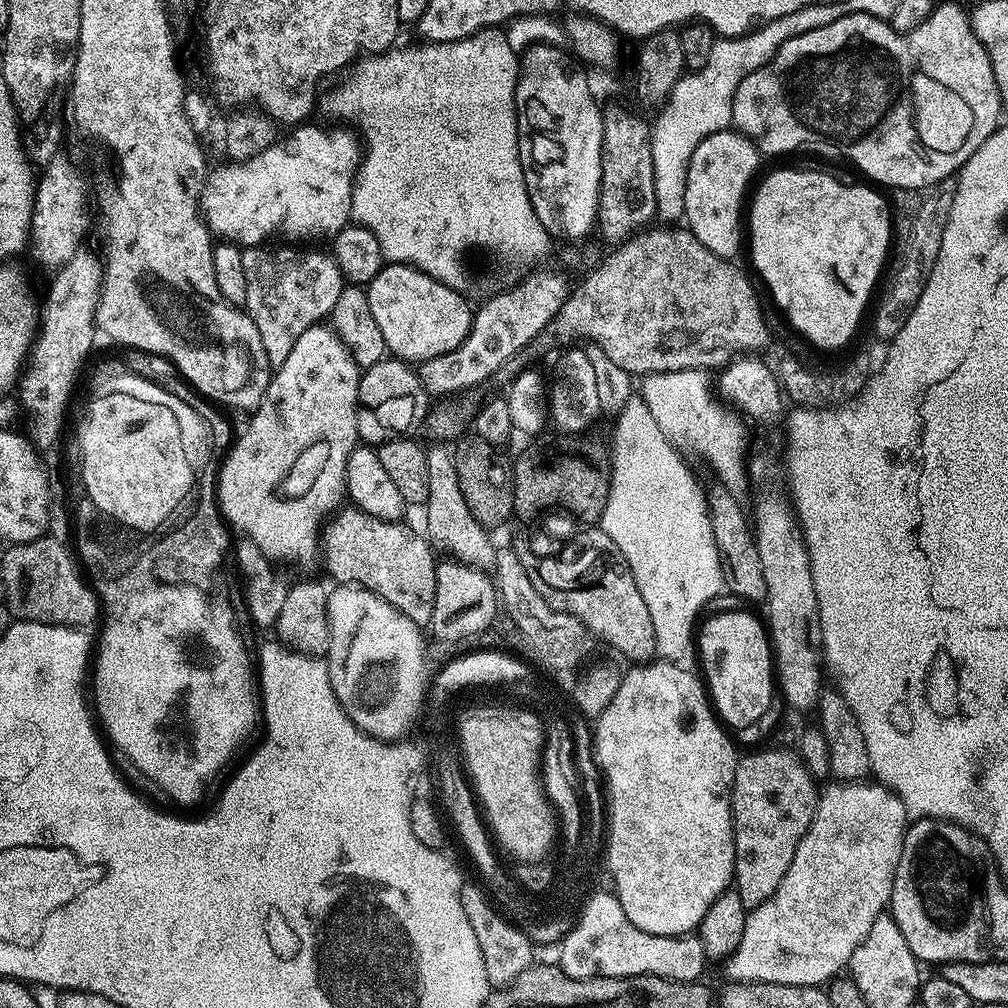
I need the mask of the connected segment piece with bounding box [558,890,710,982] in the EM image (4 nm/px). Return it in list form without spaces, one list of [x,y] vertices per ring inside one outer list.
[[[593,891],[583,901],[576,924],[566,932],[564,941],[560,944],[560,960],[558,966],[575,980],[589,980],[595,976],[661,976],[667,980],[690,982],[703,977],[704,967],[710,964],[706,950],[702,946],[699,935],[685,934],[682,936],[659,936],[646,930],[638,930],[630,918],[626,918],[626,910],[618,902],[618,898],[610,893]]]

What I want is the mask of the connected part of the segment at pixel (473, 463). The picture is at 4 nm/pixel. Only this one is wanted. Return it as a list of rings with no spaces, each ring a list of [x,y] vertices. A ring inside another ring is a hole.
[[[465,434],[455,441],[452,457],[458,470],[458,486],[462,486],[462,498],[466,498],[466,506],[470,506],[470,514],[483,528],[495,530],[499,524],[513,519],[512,507],[512,468],[504,465],[499,456],[497,445],[486,442],[475,434]]]

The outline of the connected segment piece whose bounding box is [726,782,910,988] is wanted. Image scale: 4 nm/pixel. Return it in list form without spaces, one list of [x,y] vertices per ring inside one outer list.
[[[832,782],[828,789],[819,793],[814,810],[814,818],[810,822],[810,830],[798,842],[798,850],[794,850],[794,858],[790,858],[790,870],[786,870],[786,878],[778,882],[778,890],[762,902],[762,906],[751,909],[746,918],[746,930],[742,930],[742,942],[738,942],[738,950],[728,957],[726,967],[728,967],[727,979],[732,982],[743,982],[753,984],[754,982],[766,982],[767,984],[781,984],[782,986],[824,986],[833,978],[839,977],[840,972],[849,967],[854,950],[870,934],[870,926],[874,926],[874,918],[885,915],[892,898],[892,887],[894,886],[894,874],[898,870],[898,862],[902,858],[902,846],[904,845],[904,835],[908,833],[910,827],[910,817],[907,810],[902,806],[902,802],[895,792],[885,788],[879,782]]]

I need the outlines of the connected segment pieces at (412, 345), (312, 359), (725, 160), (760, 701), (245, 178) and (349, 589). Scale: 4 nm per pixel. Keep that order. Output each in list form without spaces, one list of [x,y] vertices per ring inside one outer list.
[[[385,263],[384,269],[366,285],[366,291],[370,302],[370,314],[374,314],[378,330],[382,330],[385,349],[393,357],[405,362],[419,362],[434,358],[438,354],[446,354],[462,346],[466,334],[472,329],[473,305],[468,305],[460,297],[461,293],[457,289],[430,278],[425,272],[419,272],[409,264]]]
[[[317,326],[306,330],[306,334],[298,337],[298,342],[294,342],[294,347],[290,350],[290,355],[286,357],[286,362],[275,369],[272,374],[272,381],[268,383],[266,394],[262,402],[254,410],[252,421],[244,428],[244,433],[238,435],[234,440],[234,447],[225,455],[225,460],[219,465],[218,471],[218,501],[219,509],[223,513],[225,521],[233,529],[235,527],[253,544],[260,547],[260,553],[267,560],[280,564],[297,564],[300,568],[308,568],[312,563],[317,563],[318,553],[322,548],[322,529],[326,521],[345,503],[348,487],[346,486],[346,462],[348,456],[358,446],[356,435],[356,403],[358,402],[358,382],[360,381],[361,369],[352,359],[348,348],[341,343],[340,339],[328,326]]]
[[[735,130],[710,134],[710,138],[698,142],[698,150],[694,150],[690,158],[690,170],[686,174],[684,220],[688,231],[694,234],[694,238],[698,238],[698,242],[702,242],[702,246],[706,246],[706,250],[725,258],[736,258],[736,255],[739,254],[740,224],[742,228],[742,213],[746,208],[744,191],[747,190],[748,183],[750,183],[749,188],[753,183],[752,175],[755,174],[760,159],[762,156],[756,145],[748,137]]]
[[[720,612],[698,628],[698,664],[706,681],[706,691],[710,703],[719,719],[729,729],[750,726],[750,722],[758,722],[762,714],[774,703],[774,657],[770,637],[765,625],[756,616],[748,612]]]
[[[312,122],[293,127],[284,144],[277,142],[243,162],[227,162],[221,168],[207,173],[204,190],[200,193],[200,210],[208,231],[224,242],[241,246],[260,246],[272,231],[285,236],[285,241],[320,240],[331,238],[347,228],[352,220],[352,181],[357,179],[362,163],[362,148],[357,137],[346,132],[331,136],[324,128],[315,128]]]
[[[336,586],[328,593],[328,629],[330,630],[330,646],[326,663],[328,673],[330,674],[330,682],[334,694],[338,698],[338,702],[342,706],[342,710],[354,722],[354,726],[358,726],[368,736],[373,736],[376,740],[385,742],[396,742],[401,738],[409,735],[412,723],[416,720],[416,715],[421,712],[426,704],[426,680],[424,684],[424,636],[421,625],[410,622],[410,618],[406,618],[406,614],[402,614],[394,606],[390,606],[390,602],[386,602],[376,592],[372,592],[368,588],[359,586]]]

